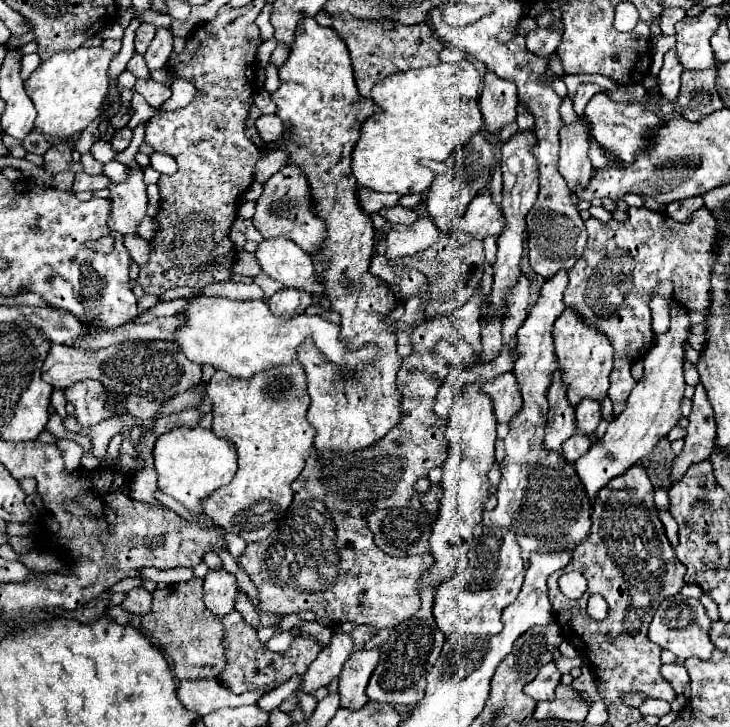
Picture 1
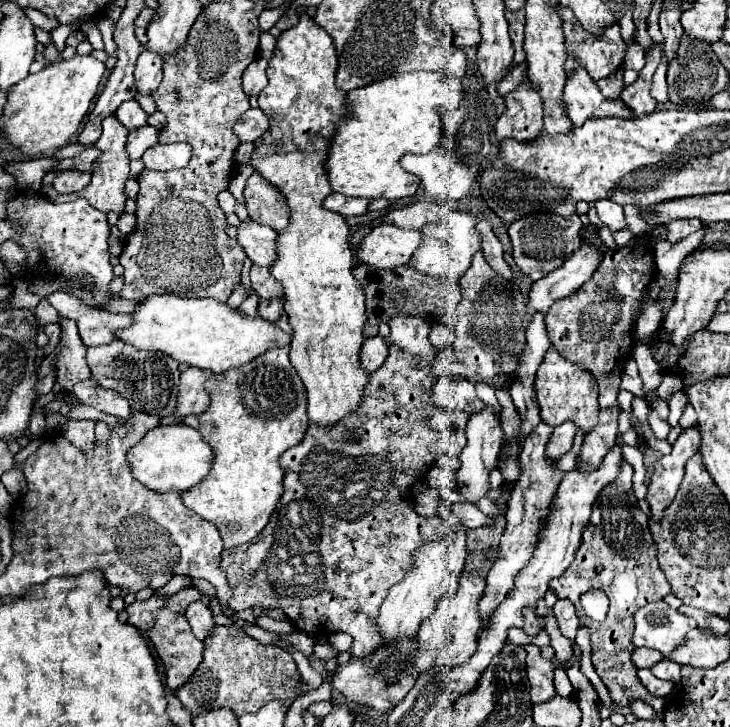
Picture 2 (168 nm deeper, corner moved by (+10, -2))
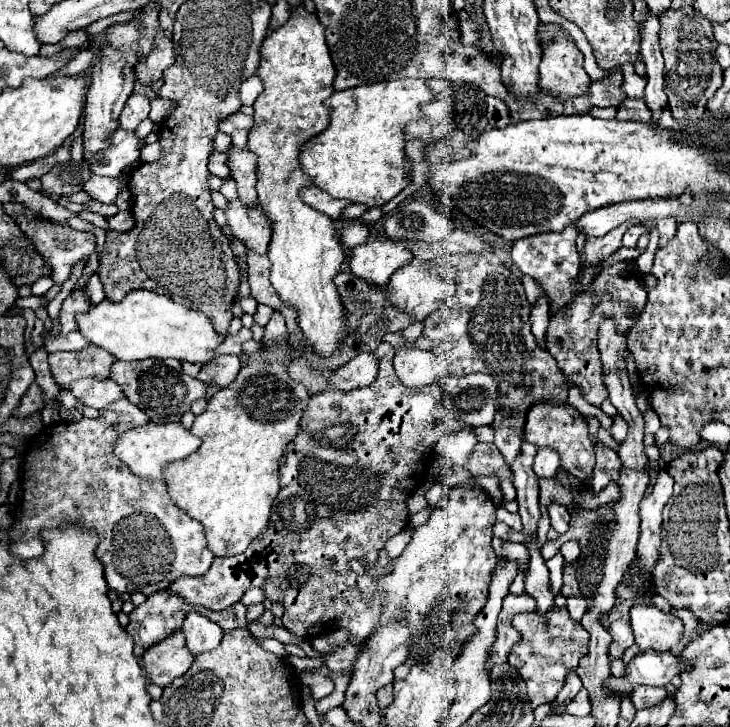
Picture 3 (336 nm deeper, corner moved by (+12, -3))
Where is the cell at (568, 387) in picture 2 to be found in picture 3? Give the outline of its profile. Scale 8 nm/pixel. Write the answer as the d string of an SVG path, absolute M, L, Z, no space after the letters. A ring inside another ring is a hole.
M554 402L534 404L526 416L524 440L530 444L536 444L538 448L556 450L560 456L560 468L562 470L566 470L568 474L582 480L582 484L586 484L590 480L592 468L594 468L594 442L590 440L586 420L570 404L560 404L560 406Z

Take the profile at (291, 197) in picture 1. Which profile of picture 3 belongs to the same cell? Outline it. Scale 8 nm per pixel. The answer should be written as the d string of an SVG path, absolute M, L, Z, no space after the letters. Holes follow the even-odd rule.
M230 146L226 150L228 156L228 168L230 168L230 178L236 182L236 190L240 200L246 206L258 204L256 196L256 154L250 152L248 148L240 150L236 146Z

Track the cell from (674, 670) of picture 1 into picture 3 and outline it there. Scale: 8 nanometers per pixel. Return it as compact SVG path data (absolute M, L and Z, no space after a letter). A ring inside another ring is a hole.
M638 686L638 688L632 692L630 700L632 700L632 704L634 704L636 710L642 710L642 708L660 704L660 700L664 700L666 694L668 694L668 692L666 692L664 688L658 688L658 686Z

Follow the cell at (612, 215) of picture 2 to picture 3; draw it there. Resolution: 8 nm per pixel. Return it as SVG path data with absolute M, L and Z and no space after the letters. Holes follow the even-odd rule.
M636 224L636 226L632 226L632 228L624 234L622 244L624 244L626 248L634 248L634 246L636 246L636 242L638 242L638 238L640 238L642 234L646 234L646 232L648 232L648 228L646 228L646 226Z

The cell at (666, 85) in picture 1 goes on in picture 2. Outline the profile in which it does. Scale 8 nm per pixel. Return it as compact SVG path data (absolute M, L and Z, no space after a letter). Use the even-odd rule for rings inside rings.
M662 11L660 13L660 31L664 35L664 53L666 59L674 59L678 43L682 39L684 27L680 25L680 11Z

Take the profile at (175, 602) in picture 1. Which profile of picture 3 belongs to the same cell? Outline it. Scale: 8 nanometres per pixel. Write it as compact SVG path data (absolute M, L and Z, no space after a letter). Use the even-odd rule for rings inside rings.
M182 632L168 636L166 640L148 648L148 652L142 656L146 676L160 688L170 684L174 678L180 678L192 666L192 662L194 656L188 652Z

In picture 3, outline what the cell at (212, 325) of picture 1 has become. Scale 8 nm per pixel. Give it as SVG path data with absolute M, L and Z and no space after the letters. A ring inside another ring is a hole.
M132 290L120 302L104 298L100 304L90 306L88 312L76 314L76 324L90 344L110 352L118 360L176 358L180 362L210 364L222 340L208 316L148 290Z

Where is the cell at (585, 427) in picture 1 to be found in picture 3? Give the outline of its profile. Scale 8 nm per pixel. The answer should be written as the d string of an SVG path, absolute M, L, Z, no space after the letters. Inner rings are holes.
M540 448L534 458L532 470L538 478L554 478L558 472L558 466L560 466L558 454L552 448Z

